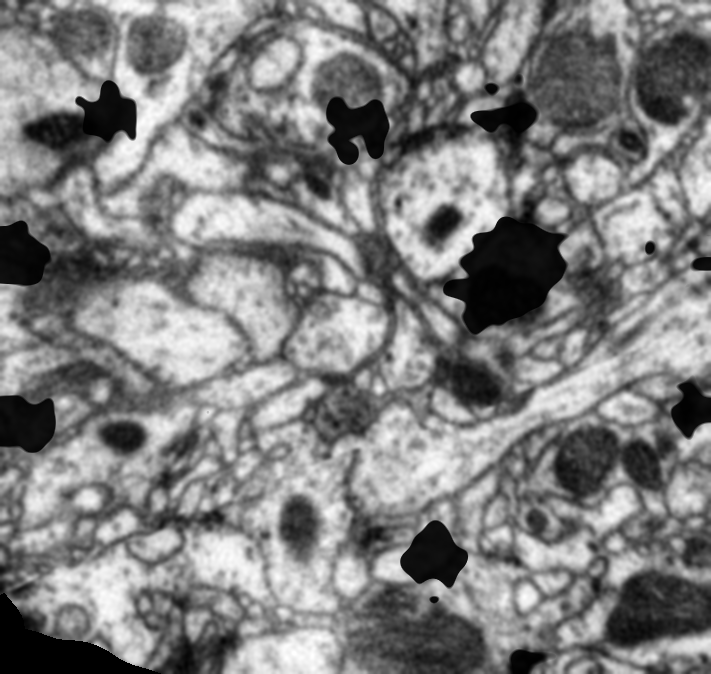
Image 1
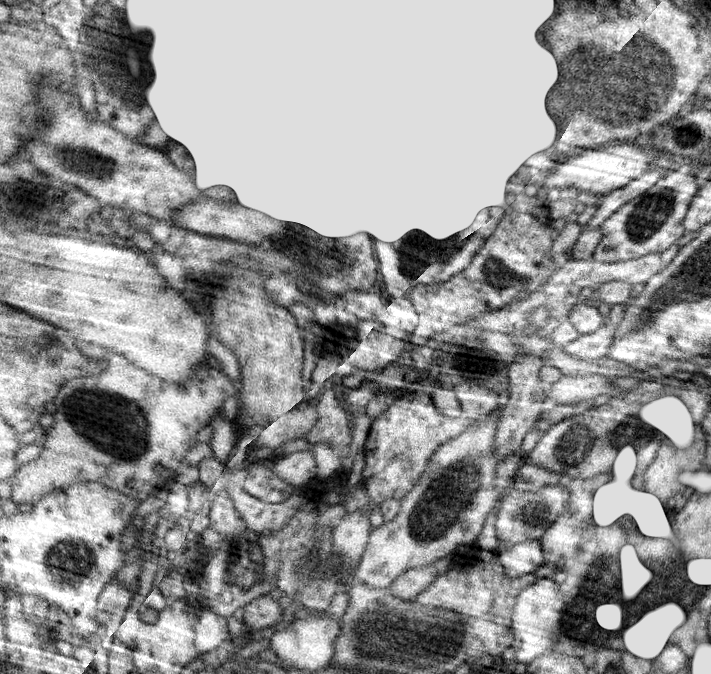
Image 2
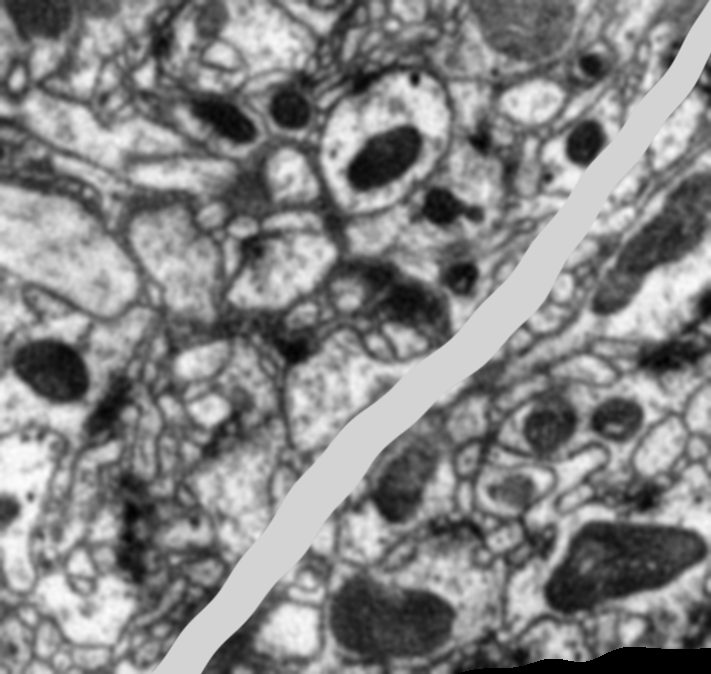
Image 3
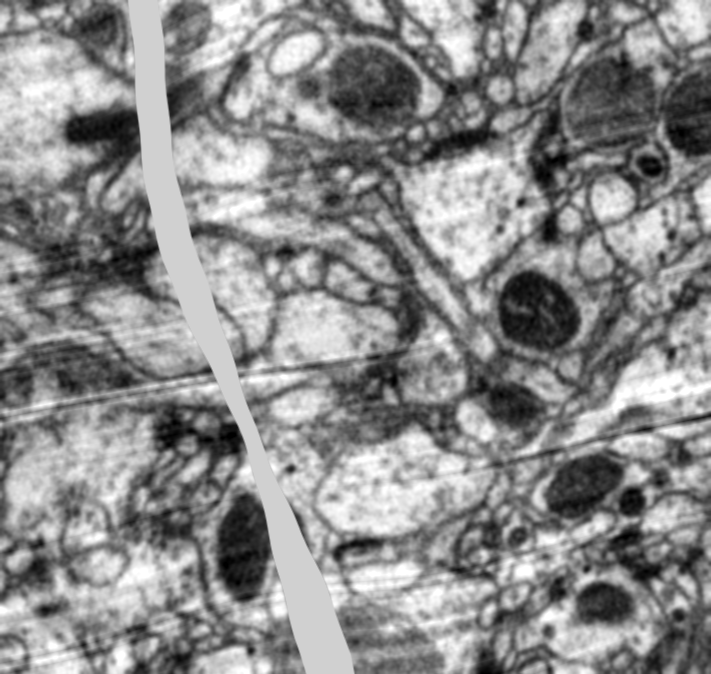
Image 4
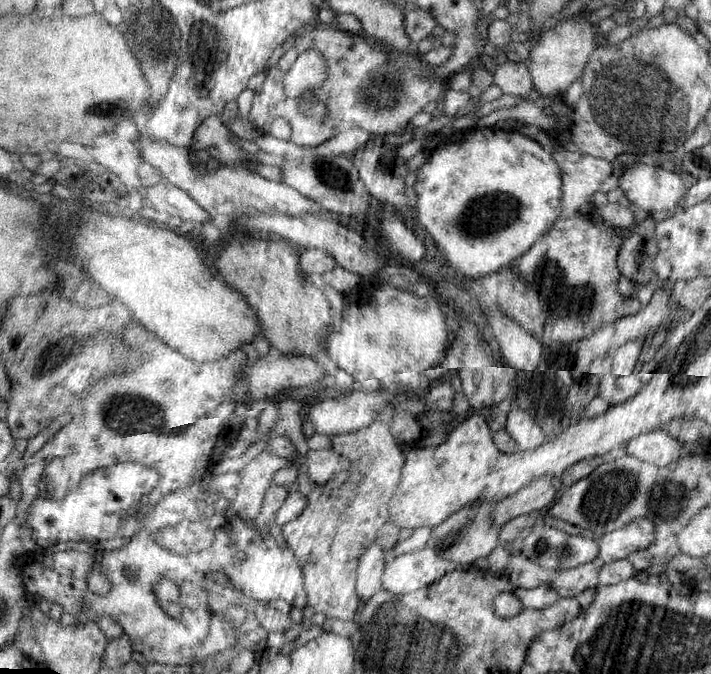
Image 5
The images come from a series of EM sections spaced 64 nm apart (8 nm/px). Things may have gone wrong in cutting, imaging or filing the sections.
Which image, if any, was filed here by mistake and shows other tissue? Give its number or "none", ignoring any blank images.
none

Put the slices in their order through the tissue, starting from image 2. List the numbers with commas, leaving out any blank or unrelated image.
2, 3, 5, 1, 4

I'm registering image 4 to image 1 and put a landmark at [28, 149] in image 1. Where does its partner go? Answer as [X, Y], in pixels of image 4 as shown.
[35, 144]

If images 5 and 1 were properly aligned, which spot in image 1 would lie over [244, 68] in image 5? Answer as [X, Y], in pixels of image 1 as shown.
[202, 58]

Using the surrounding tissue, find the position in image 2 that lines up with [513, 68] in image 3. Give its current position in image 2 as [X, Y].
[597, 135]

